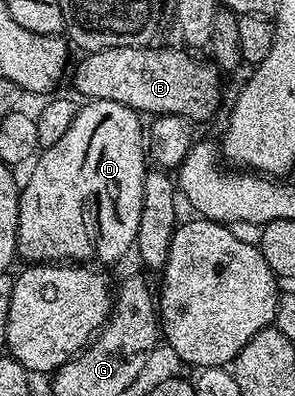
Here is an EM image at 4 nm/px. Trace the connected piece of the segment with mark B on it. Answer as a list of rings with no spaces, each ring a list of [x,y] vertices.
[[[155,45],[123,46],[122,48],[106,48],[94,50],[83,55],[84,59],[71,71],[72,82],[84,100],[114,100],[118,104],[128,106],[141,116],[157,114],[173,114],[182,116],[193,124],[204,122],[220,106],[221,71],[211,61],[203,62],[200,56],[193,56],[187,49],[171,50],[164,46],[155,50]]]

